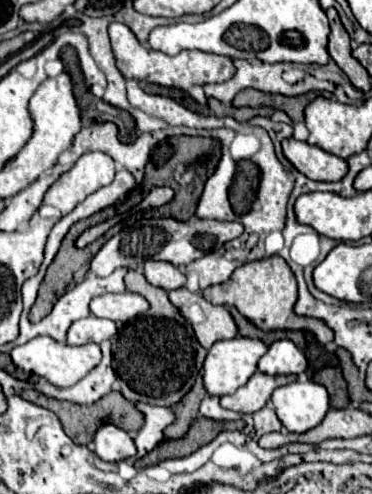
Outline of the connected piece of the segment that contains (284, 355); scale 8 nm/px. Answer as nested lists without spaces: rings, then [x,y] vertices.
[[[279,339],[259,361],[259,371],[269,375],[299,375],[307,369],[307,357],[291,339]]]

